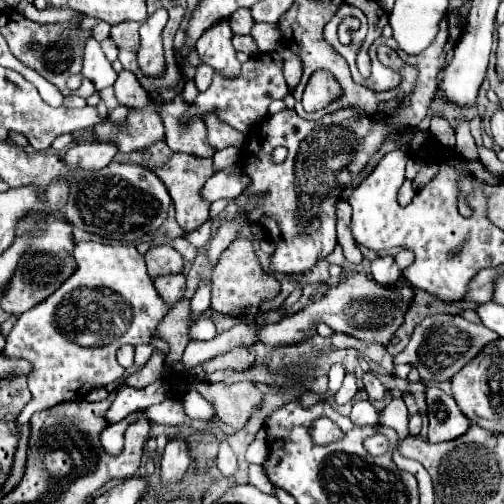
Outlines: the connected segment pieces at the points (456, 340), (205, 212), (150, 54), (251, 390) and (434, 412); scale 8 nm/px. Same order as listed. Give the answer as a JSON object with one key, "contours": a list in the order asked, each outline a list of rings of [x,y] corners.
{"contours":[[[[432,315],[426,317],[416,327],[408,347],[398,357],[394,357],[394,361],[414,365],[422,381],[426,383],[430,381],[442,383],[442,381],[450,381],[464,365],[468,365],[468,361],[472,361],[472,357],[476,357],[476,353],[480,353],[480,349],[484,349],[484,345],[496,339],[498,339],[496,333],[488,331],[484,325],[470,323],[460,315]]],[[[174,153],[166,165],[162,167],[154,167],[152,169],[160,181],[166,185],[170,197],[172,197],[172,203],[176,207],[176,221],[178,225],[184,229],[184,231],[194,231],[198,229],[202,223],[208,221],[208,215],[210,215],[210,201],[204,201],[204,197],[200,197],[200,189],[204,187],[206,179],[214,175],[214,165],[212,165],[212,159],[206,159],[206,157],[194,157],[194,155],[188,155],[188,153]]],[[[156,11],[150,15],[144,25],[140,27],[140,51],[137,52],[137,61],[140,69],[146,75],[162,75],[164,69],[164,49],[162,43],[162,29],[168,21],[166,11]]],[[[239,381],[232,385],[220,383],[198,383],[198,391],[206,401],[210,401],[226,425],[242,429],[254,409],[262,403],[262,393],[249,381]]],[[[426,385],[426,403],[428,403],[428,441],[442,443],[462,437],[470,429],[468,417],[458,409],[452,395],[446,395],[434,385]]]]}

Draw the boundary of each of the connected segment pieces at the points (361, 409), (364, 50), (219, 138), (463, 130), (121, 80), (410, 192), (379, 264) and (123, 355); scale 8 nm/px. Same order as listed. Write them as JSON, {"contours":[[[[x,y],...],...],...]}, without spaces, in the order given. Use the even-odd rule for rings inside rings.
{"contours":[[[[358,401],[350,411],[350,419],[356,425],[378,425],[378,417],[380,417],[380,409],[374,409],[370,401]]],[[[366,44],[366,47],[361,47],[356,59],[357,67],[364,77],[368,77],[371,71],[371,63],[368,54],[370,45],[371,44]]],[[[208,117],[206,119],[206,129],[208,129],[208,139],[210,139],[210,145],[216,147],[216,149],[224,149],[224,147],[238,147],[242,149],[244,147],[244,133],[228,127],[226,123],[218,121],[218,117]]],[[[460,121],[456,125],[456,151],[458,155],[462,155],[464,159],[476,159],[478,157],[478,151],[476,151],[476,143],[474,143],[474,137],[470,135],[470,129],[468,129],[468,121]]],[[[132,71],[118,73],[118,79],[114,83],[114,91],[116,91],[116,99],[120,105],[144,107],[148,101],[146,89],[140,85],[140,81],[136,79],[136,75]]],[[[404,181],[404,185],[402,185],[400,191],[398,191],[398,201],[400,201],[400,205],[402,205],[402,207],[408,205],[414,195],[416,195],[416,193],[414,193],[414,189],[412,189],[412,181]]],[[[378,255],[372,263],[370,263],[370,273],[372,277],[382,283],[382,285],[390,285],[400,277],[400,267],[394,261],[394,255]]],[[[124,345],[118,349],[116,353],[116,359],[118,363],[124,367],[124,369],[130,369],[134,365],[134,347],[132,345]]]]}

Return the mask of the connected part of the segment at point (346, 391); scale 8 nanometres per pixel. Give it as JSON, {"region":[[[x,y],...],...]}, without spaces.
{"region":[[[348,375],[342,383],[342,389],[334,395],[334,405],[344,405],[356,395],[356,377]]]}

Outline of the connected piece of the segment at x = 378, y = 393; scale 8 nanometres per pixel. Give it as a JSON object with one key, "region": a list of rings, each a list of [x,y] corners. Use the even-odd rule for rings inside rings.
{"region":[[[370,371],[362,373],[362,383],[364,383],[364,389],[366,389],[370,399],[382,399],[384,397],[384,393],[386,393],[384,385]]]}

